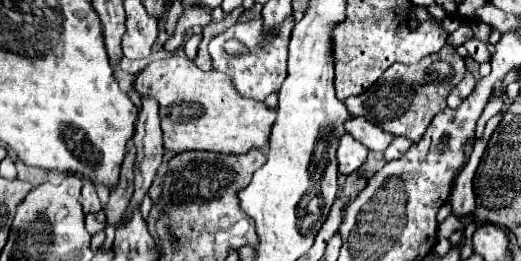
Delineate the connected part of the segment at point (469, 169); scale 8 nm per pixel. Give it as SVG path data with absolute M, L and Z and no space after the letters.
M495 116L487 122L483 132L483 140L475 144L473 148L473 154L465 166L465 170L459 174L457 182L455 182L455 188L451 192L451 208L453 208L453 216L469 216L473 214L475 210L475 198L473 198L473 174L477 170L477 162L481 160L481 154L487 146L489 141L489 134L497 128L501 116Z

